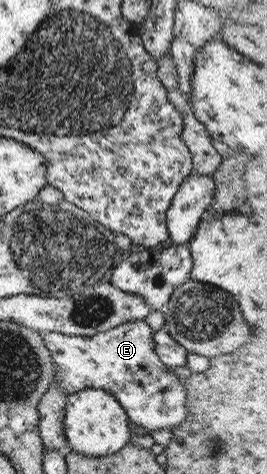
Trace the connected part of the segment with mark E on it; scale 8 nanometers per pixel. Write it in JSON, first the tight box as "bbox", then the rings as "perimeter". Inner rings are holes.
{"bbox":[41,319,187,435],"perimeter":[[[141,319],[89,336],[69,336],[57,331],[41,335],[55,366],[55,378],[60,380],[65,394],[83,389],[105,390],[117,399],[128,422],[145,429],[149,435],[152,430],[171,430],[187,418],[185,389],[155,354],[152,332]]]}

